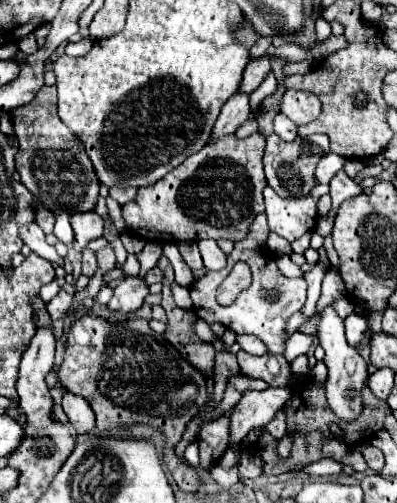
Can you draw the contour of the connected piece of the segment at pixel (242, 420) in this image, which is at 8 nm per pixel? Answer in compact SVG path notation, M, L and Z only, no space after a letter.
M267 388L263 392L247 390L239 400L237 408L233 410L231 444L229 444L229 450L225 450L225 454L221 456L219 464L223 466L225 462L235 462L233 446L241 442L249 430L257 426L267 426L275 418L275 414L285 406L289 396L291 396L289 388Z

